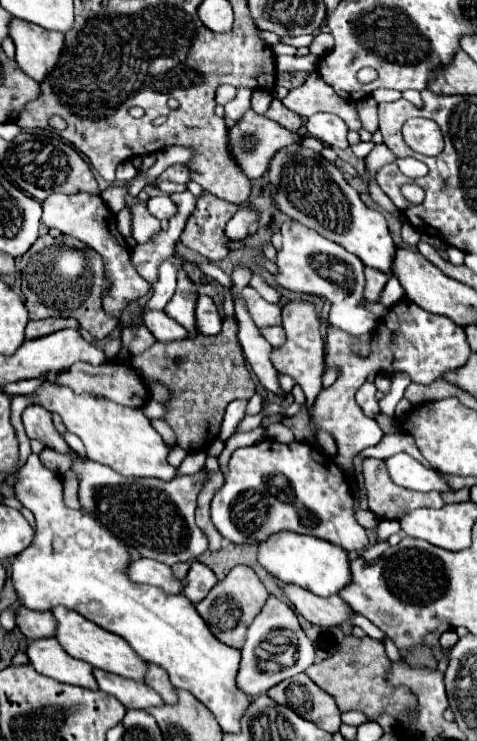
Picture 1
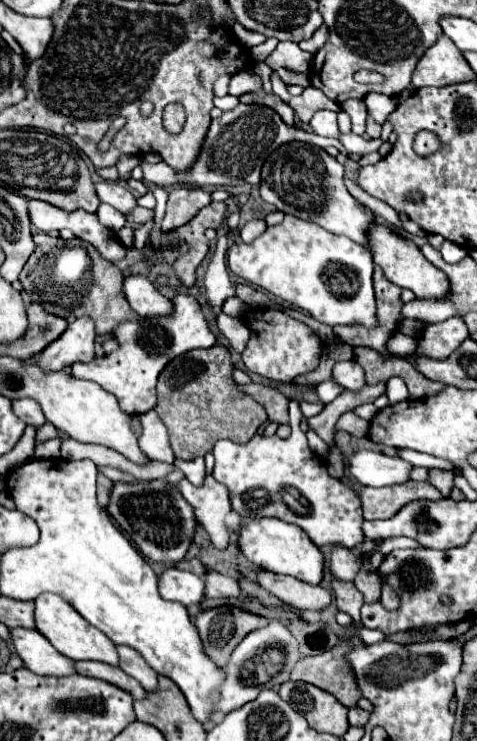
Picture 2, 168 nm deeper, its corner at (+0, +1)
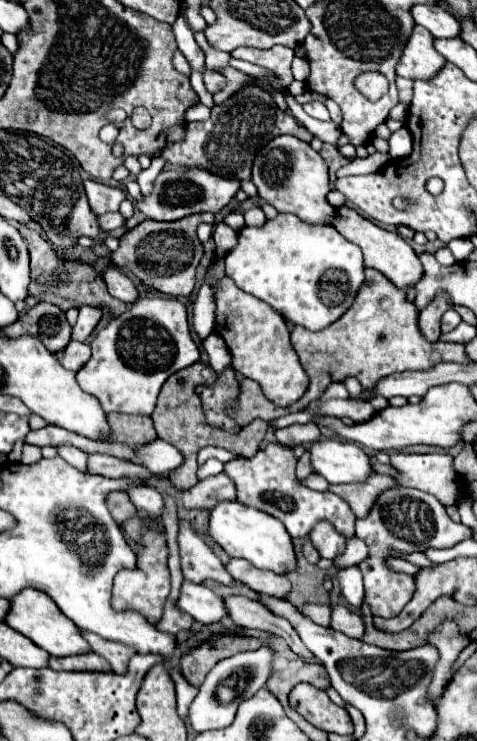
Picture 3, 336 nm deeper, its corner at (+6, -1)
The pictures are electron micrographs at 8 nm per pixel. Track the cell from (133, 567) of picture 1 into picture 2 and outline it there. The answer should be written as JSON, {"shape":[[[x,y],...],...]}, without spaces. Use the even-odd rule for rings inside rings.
{"shape":[[[167,569],[159,577],[159,593],[167,601],[177,601],[187,609],[205,601],[205,579],[189,571]]]}

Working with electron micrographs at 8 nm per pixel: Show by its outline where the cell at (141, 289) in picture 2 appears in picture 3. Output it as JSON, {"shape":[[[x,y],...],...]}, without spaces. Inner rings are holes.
{"shape":[[[109,267],[103,273],[103,279],[107,283],[107,289],[109,289],[111,297],[115,297],[115,299],[119,299],[119,301],[123,301],[127,305],[131,305],[131,303],[135,303],[139,299],[139,291],[133,285],[133,281],[127,275],[123,275],[119,269]]]}

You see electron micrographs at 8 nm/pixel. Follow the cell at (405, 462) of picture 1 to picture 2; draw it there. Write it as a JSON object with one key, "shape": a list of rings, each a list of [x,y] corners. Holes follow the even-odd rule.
{"shape":[[[359,449],[347,457],[349,473],[365,487],[399,485],[409,479],[411,465],[403,459],[393,459],[375,449]]]}

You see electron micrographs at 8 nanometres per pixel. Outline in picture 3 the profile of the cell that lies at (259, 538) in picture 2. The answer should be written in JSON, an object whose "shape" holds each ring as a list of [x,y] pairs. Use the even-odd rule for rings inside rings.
{"shape":[[[237,501],[219,503],[211,509],[209,517],[209,535],[219,543],[229,557],[247,559],[259,569],[275,571],[277,575],[287,575],[297,569],[297,557],[293,549],[293,539],[287,529],[271,515],[257,511],[253,507],[245,507]]]}

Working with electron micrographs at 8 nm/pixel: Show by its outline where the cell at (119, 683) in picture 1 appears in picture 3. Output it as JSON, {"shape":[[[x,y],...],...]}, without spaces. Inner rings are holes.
{"shape":[[[97,653],[71,655],[71,657],[51,657],[49,667],[55,671],[111,671],[109,663]]]}

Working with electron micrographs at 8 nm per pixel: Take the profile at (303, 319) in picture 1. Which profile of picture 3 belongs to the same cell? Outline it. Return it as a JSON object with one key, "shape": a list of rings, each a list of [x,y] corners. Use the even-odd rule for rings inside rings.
{"shape":[[[225,277],[221,285],[217,285],[215,331],[225,339],[233,355],[231,367],[243,377],[257,381],[267,399],[283,407],[297,401],[305,393],[307,375],[299,363],[297,353],[293,351],[285,319],[261,299],[237,289],[237,285],[229,277]]]}

